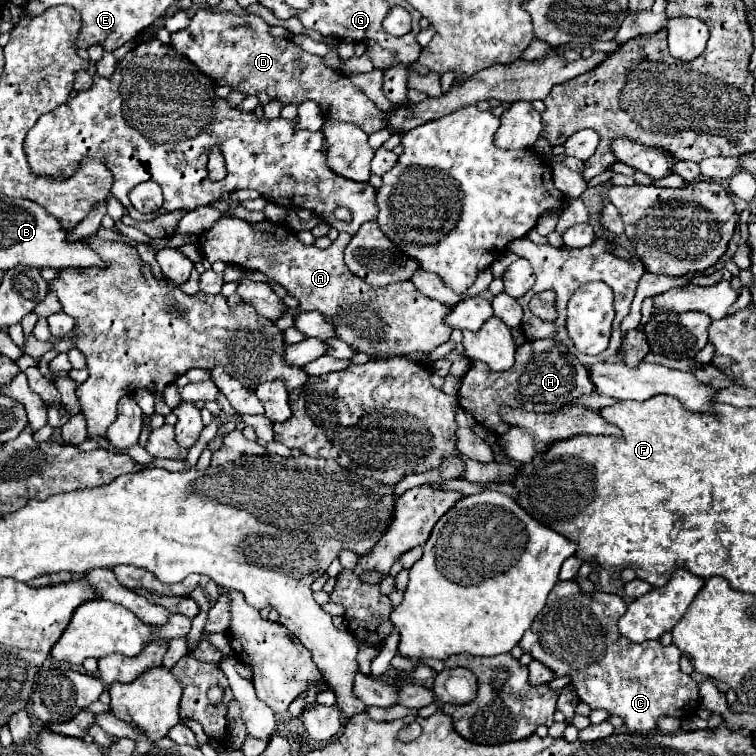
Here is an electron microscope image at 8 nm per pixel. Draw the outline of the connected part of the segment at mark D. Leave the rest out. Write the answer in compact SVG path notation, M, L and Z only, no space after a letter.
M201 8L187 28L171 34L171 46L189 58L217 86L229 86L243 96L265 92L269 100L279 100L283 106L313 100L321 108L325 120L351 122L367 134L385 128L381 110L375 108L363 90L351 84L347 74L327 68L323 58L301 50L289 38L273 38L263 18L255 14L237 16L233 12L211 12Z

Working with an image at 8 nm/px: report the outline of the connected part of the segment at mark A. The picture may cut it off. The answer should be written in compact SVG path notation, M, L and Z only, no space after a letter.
M221 218L199 236L199 250L209 262L223 260L225 264L267 274L271 280L285 286L291 296L299 298L299 310L321 312L335 326L339 340L375 360L411 352L433 352L447 342L453 328L445 324L443 318L451 308L417 292L413 282L377 288L353 276L344 262L344 249L349 240L351 236L341 232L331 248L319 250L317 246L299 242L287 224L275 224L271 220L251 224L239 218Z

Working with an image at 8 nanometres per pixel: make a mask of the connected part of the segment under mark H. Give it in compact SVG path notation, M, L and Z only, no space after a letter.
M535 340L535 342L525 342L523 346L519 346L515 350L515 364L513 368L505 370L505 372L493 372L485 362L473 362L469 372L463 376L461 380L461 388L459 388L459 404L465 412L473 414L473 418L485 426L487 430L495 432L495 434L505 434L509 430L509 426L505 422L501 422L499 418L499 408L501 406L521 406L525 404L525 410L533 410L533 412L557 412L561 406L573 402L579 396L591 394L595 390L595 384L589 376L589 368L583 366L575 354L569 354L569 350L565 348L565 344L557 342L557 340Z

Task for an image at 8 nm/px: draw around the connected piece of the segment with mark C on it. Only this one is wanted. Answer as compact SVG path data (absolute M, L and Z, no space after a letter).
M577 580L559 582L549 594L545 608L537 614L537 620L533 622L529 632L525 632L525 636L521 638L519 646L535 660L549 666L557 676L571 676L571 684L575 686L583 702L587 702L591 708L603 708L611 716L621 716L629 732L655 732L657 718L661 716L693 718L699 708L701 696L697 682L691 676L683 674L679 668L679 648L675 644L663 646L659 640L633 644L629 638L621 636L617 630L617 620L621 618L623 610L627 610L627 604L617 594L587 594L579 588Z

